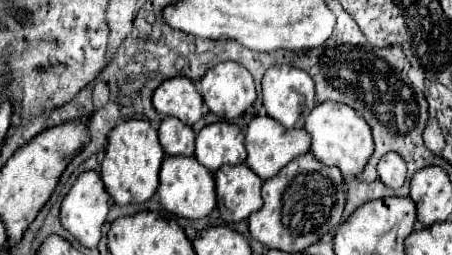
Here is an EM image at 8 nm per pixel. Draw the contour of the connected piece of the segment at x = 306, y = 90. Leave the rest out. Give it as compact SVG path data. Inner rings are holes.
M275 65L263 77L263 107L269 117L279 121L287 129L301 127L305 115L315 107L315 85L313 79L293 67L293 65Z

